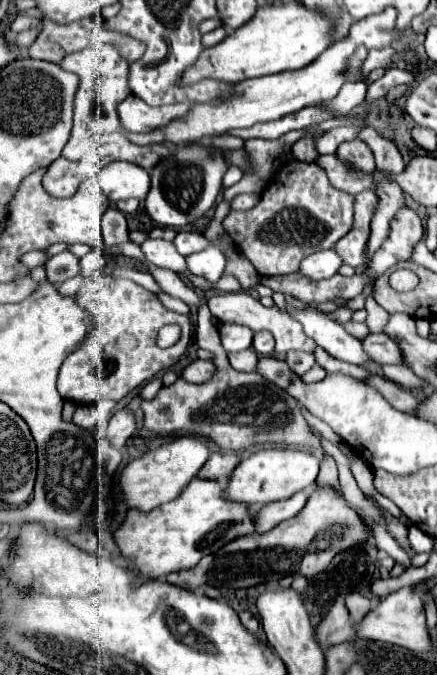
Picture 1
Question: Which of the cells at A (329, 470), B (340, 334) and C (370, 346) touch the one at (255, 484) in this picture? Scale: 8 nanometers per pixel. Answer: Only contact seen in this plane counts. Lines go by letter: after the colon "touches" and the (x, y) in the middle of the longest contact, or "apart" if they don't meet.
A: touches (318, 468)
B: apart
C: apart

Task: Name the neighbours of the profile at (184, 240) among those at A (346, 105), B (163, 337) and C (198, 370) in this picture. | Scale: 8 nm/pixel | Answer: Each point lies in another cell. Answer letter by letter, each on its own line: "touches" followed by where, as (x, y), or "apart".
A: apart
B: apart
C: apart

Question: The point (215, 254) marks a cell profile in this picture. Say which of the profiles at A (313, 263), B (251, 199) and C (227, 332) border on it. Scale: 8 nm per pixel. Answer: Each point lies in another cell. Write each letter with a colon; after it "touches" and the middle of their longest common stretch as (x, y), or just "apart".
A: apart
B: apart
C: apart

